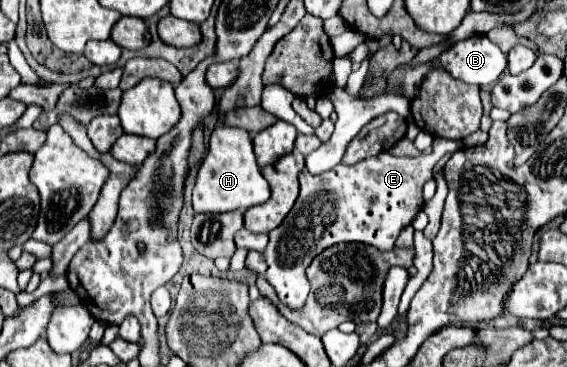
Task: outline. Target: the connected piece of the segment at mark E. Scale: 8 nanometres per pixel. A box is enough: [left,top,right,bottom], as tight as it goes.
[248,152,440,308]

